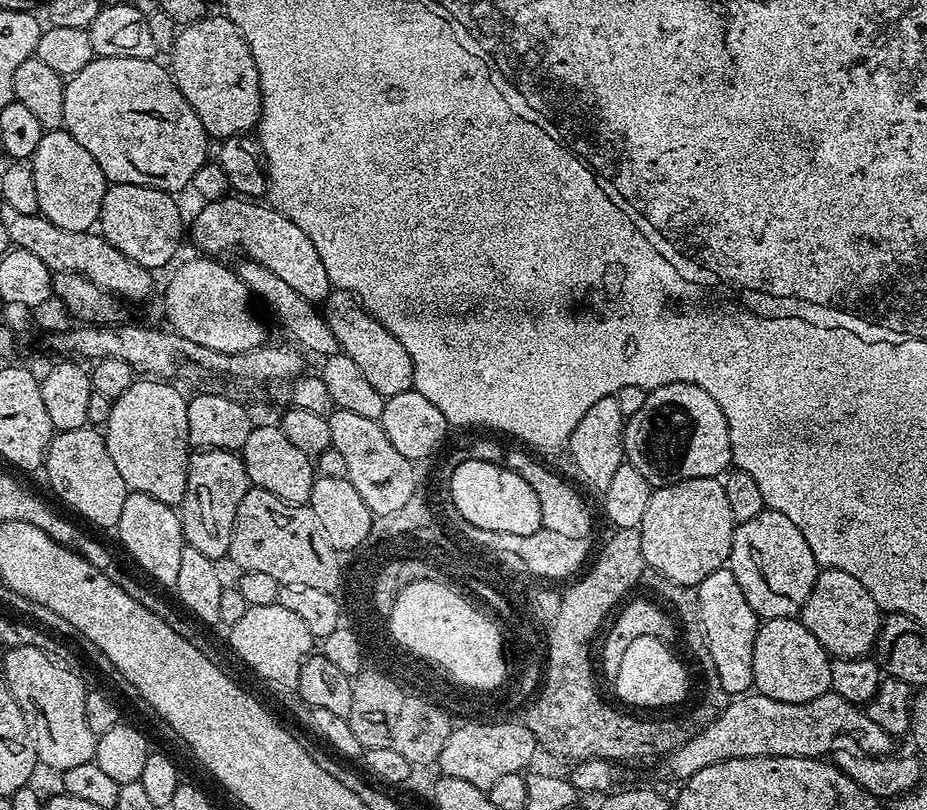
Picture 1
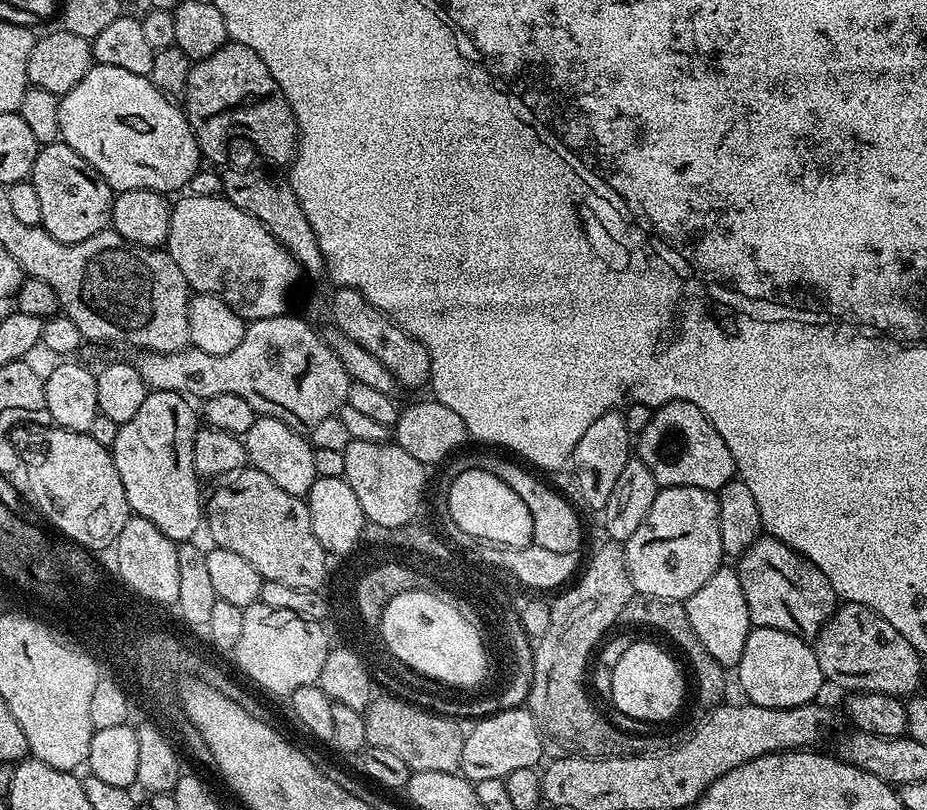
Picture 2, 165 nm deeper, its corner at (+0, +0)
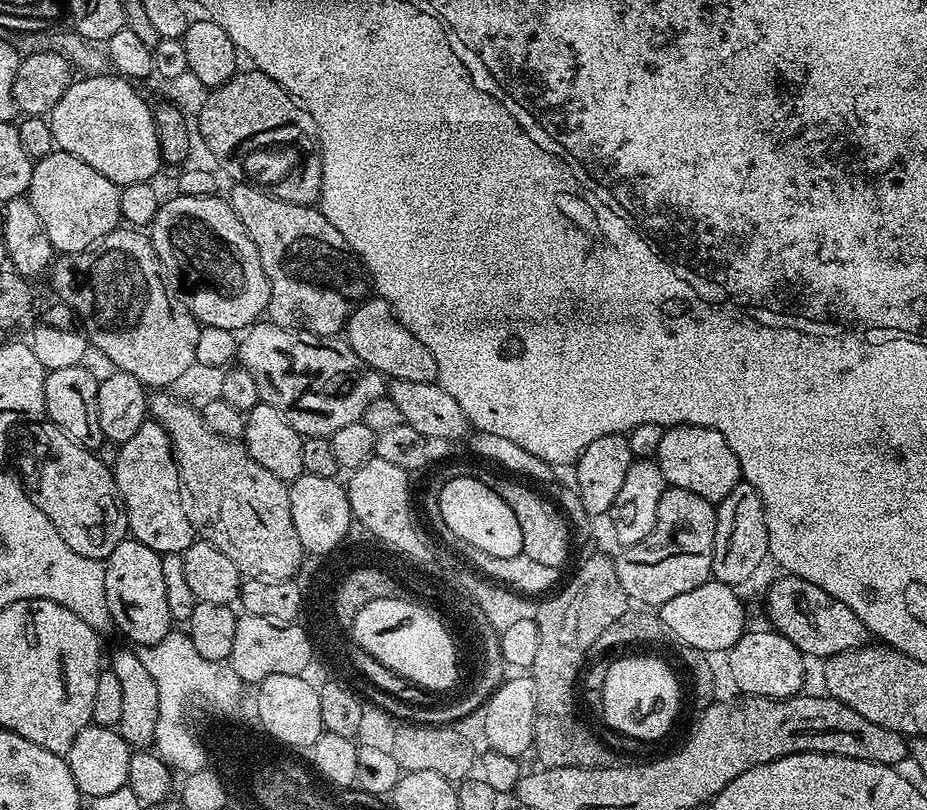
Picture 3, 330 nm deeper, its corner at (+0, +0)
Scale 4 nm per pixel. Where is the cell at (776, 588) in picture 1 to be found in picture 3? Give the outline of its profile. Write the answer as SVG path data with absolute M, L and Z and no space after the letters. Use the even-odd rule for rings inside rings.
M780 574L768 588L768 620L775 631L790 638L790 642L808 658L827 658L849 652L865 647L870 640L868 627L846 602L838 602L838 598L826 594L826 590L814 586L814 582L787 574Z

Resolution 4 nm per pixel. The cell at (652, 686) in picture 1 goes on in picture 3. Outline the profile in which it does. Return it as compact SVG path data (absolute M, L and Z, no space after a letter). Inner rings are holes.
M624 656L611 661L601 690L600 712L614 731L632 740L660 740L680 712L680 680L675 670L656 656Z

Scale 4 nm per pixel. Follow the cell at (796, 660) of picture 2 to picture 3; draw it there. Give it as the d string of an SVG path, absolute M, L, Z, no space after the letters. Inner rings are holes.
M767 630L768 632L745 631L742 638L733 648L726 653L728 668L732 671L732 680L737 684L739 691L745 696L765 696L771 700L785 700L791 696L801 695L804 688L804 653L790 642L780 632Z

